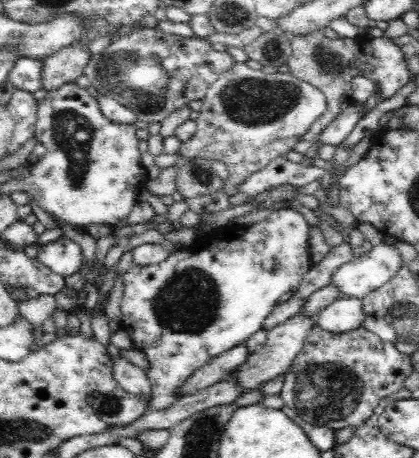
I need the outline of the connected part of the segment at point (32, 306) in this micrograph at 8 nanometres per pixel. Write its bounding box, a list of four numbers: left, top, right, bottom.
[18,294,56,343]

